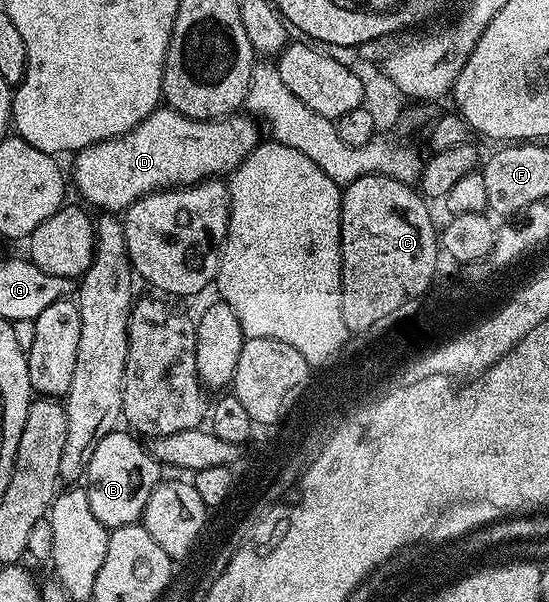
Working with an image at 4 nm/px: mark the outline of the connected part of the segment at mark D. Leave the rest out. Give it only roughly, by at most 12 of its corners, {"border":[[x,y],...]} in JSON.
{"border":[[158,108],[76,151],[78,192],[124,212],[156,190],[236,170],[245,112],[204,122]]}

